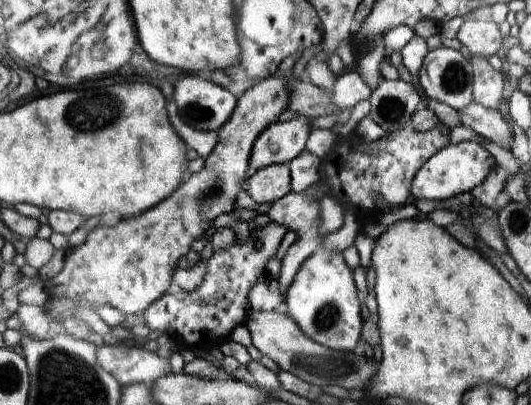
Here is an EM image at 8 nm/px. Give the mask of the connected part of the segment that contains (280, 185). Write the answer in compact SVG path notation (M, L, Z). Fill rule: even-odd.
M272 164L246 179L245 187L251 199L260 204L282 199L292 191L291 185L287 164Z

